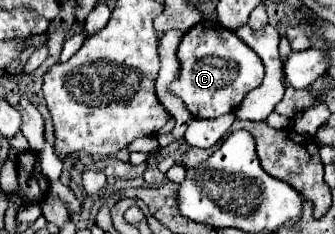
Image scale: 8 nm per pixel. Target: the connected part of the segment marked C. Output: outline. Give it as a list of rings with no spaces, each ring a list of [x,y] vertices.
[[[202,20],[192,26],[178,46],[182,70],[170,90],[178,94],[194,118],[218,118],[238,108],[244,96],[262,84],[264,64],[250,46],[218,22]]]

